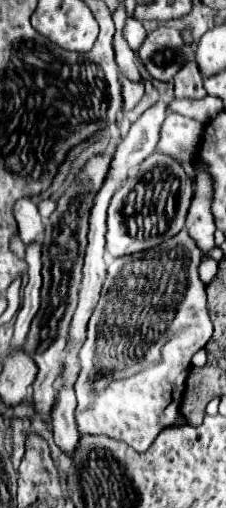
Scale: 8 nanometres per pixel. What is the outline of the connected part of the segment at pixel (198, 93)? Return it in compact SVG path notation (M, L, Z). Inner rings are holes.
M195 63L185 65L185 69L181 69L177 77L173 77L173 83L175 83L177 99L202 99L207 95L203 87L201 71Z

